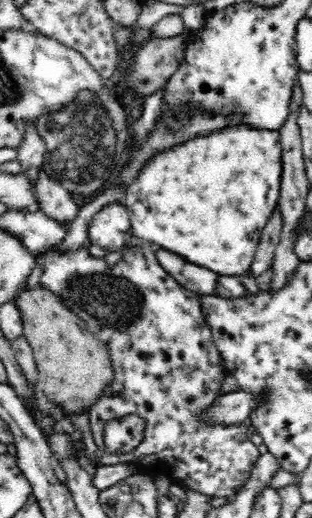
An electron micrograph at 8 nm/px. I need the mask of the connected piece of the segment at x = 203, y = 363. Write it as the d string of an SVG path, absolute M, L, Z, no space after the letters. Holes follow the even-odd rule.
M63 240L60 244L54 244L50 246L46 252L38 252L34 254L36 259L36 266L40 267L40 282L39 286L54 293L56 297L62 301L62 304L68 308L68 310L74 312L76 316L80 317L86 323L88 330L91 330L95 336L103 341L107 345L109 350L109 356L112 360L114 369L114 380L104 390L103 395L93 404L91 411L89 412L90 421L90 442L92 444L91 455L98 464L102 465L114 465L116 462L129 463L138 469L141 474L148 474L153 479L158 476L166 476L169 478L171 484L182 486L183 488L190 489L191 491L198 491L204 493L206 496L215 496L216 498L224 498L224 496L230 496L234 494L234 490L242 484L242 480L248 478L248 472L252 470L254 462L258 460L258 456L262 453L262 446L256 438L248 438L248 423L241 424L215 424L215 422L207 422L203 418L203 412L211 409L216 399L219 396L225 395L222 388L222 382L224 378L229 374L222 368L221 355L214 344L212 339L212 333L210 333L210 327L204 323L204 313L199 310L198 295L195 292L189 291L184 288L173 276L169 275L167 270L164 270L160 266L159 260L156 258L156 251L152 251L149 245L138 246L134 245L128 247L123 252L122 259L110 268L106 264L104 257L94 258L88 251L88 248L63 248ZM126 414L136 414L141 416L146 423L145 435L142 442L131 452L124 454L111 454L105 451L105 444L103 440L104 427L106 422L112 419L118 419Z

